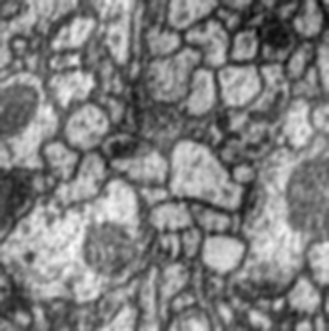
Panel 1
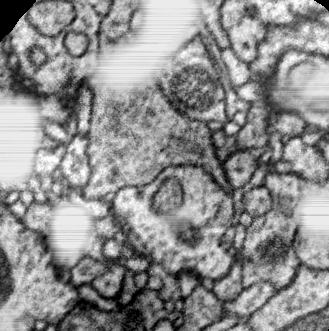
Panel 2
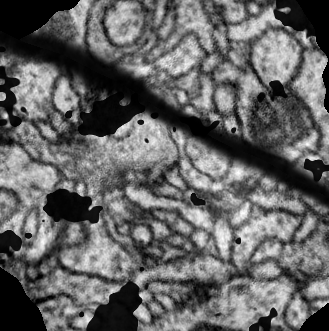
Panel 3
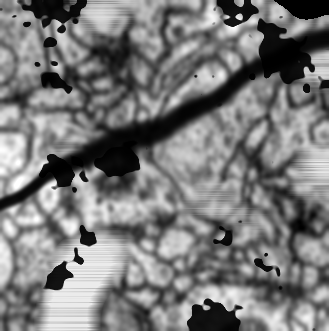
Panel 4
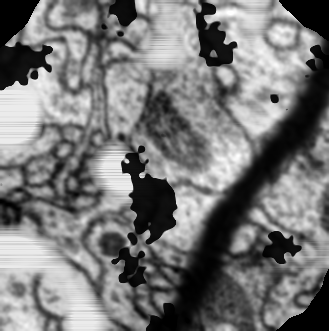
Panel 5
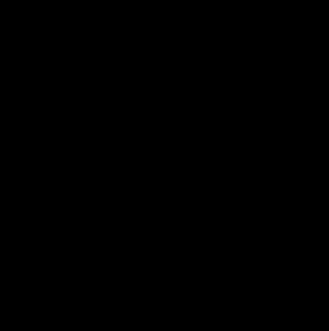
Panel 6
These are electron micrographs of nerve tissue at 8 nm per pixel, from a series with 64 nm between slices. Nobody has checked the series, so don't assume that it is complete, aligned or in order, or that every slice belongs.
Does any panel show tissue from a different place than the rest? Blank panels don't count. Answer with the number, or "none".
1

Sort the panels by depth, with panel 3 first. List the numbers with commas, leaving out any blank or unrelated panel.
3, 2, 4, 5

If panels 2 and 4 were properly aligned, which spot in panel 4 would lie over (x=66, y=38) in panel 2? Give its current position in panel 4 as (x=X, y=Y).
(x=310, y=98)

